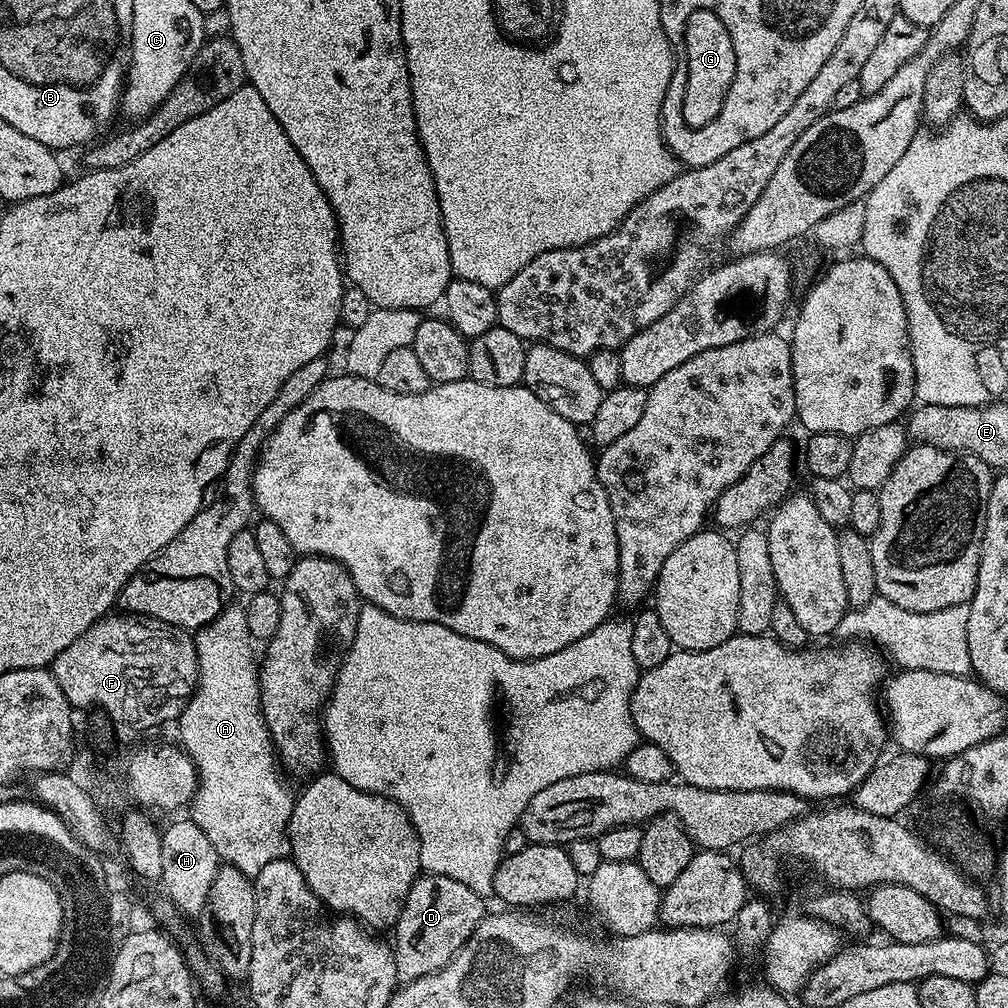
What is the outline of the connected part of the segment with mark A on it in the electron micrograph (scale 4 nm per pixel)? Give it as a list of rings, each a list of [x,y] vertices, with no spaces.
[[[236,602],[229,603],[206,626],[195,629],[194,641],[198,656],[196,688],[178,721],[179,743],[196,767],[196,792],[192,795],[190,818],[198,830],[210,838],[210,846],[214,846],[223,863],[255,878],[262,866],[289,855],[288,823],[294,803],[294,792],[284,785],[280,777],[278,757],[268,735],[264,711],[260,708],[258,648],[250,634],[250,626],[246,626],[243,607]]]

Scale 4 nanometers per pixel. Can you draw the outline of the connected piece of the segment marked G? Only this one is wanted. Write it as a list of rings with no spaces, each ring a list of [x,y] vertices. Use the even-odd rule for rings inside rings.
[[[703,8],[688,16],[684,27],[684,57],[687,74],[684,79],[683,117],[691,128],[701,128],[718,116],[737,68],[729,31],[713,11]]]

